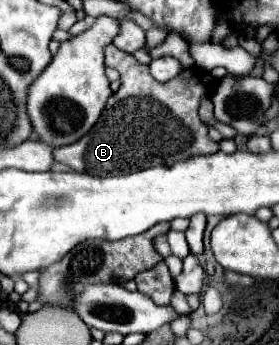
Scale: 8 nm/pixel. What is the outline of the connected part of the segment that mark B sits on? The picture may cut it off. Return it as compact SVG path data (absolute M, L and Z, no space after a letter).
M115 45L105 47L105 67L115 67L119 71L119 91L109 97L99 121L83 139L55 149L55 161L79 173L107 177L143 171L153 165L171 167L183 159L219 151L219 143L209 139L207 125L201 123L197 115L201 97L211 95L211 89L217 85L201 67L183 69L175 79L159 83L151 77L147 65L137 63L133 55L119 51Z

